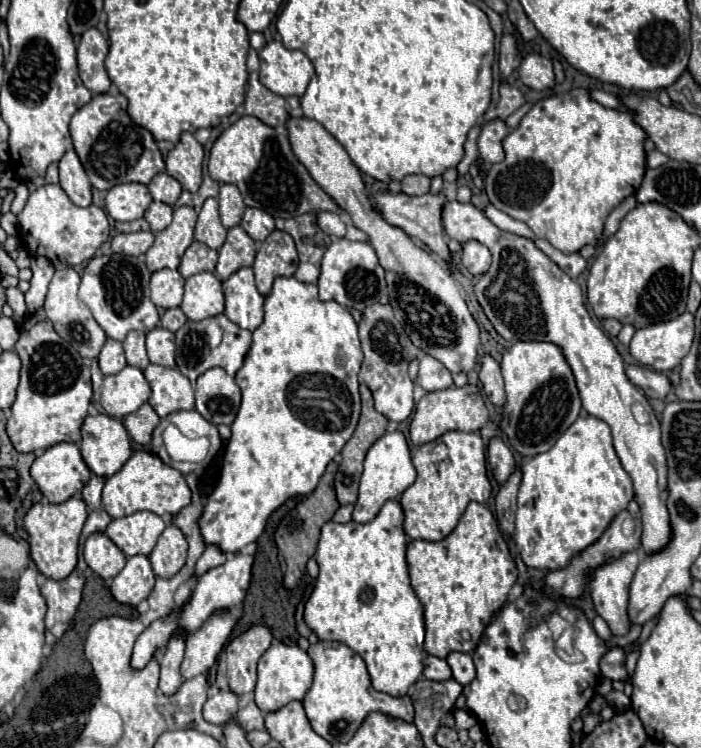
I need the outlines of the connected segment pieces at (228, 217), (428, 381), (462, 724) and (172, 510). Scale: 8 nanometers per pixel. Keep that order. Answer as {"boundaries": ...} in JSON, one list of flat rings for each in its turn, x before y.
{"boundaries":[[[221,185,221,193,217,197,219,201,219,215,223,227,235,227,239,225,243,213,245,213,245,203,235,185]],[[423,355,419,361,419,375,415,383,425,391,439,391,451,387,453,379,449,369,443,363,433,359,431,355]],[[457,711,455,713,455,731,461,731,461,729,469,729,477,723,477,717,469,711]],[[135,451,119,473,109,477,103,487,103,509,113,517,125,517,135,511,151,511,159,517,175,517,191,501,191,489,177,469,165,465,151,451]]]}

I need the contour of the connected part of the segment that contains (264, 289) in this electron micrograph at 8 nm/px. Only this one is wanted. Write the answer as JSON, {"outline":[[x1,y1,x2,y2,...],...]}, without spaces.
{"outline":[[273,231,257,251,253,271,261,295,269,295,277,277,291,277,297,269,297,251,289,233]]}

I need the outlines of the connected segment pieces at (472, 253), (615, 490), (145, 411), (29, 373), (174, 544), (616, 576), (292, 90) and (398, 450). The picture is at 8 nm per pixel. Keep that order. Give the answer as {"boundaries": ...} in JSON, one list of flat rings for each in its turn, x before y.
{"boundaries":[[[467,241,463,245,463,257,461,257,461,261,463,261,463,265,467,267,467,271,471,275,483,275,491,267,491,253,479,241]],[[593,415,579,417,549,451,525,459,521,471,523,481,517,495,513,539,521,551,525,565,535,569,555,571,567,567,573,557,577,557,581,551,585,551,601,537,601,533,609,527,613,517,619,511,627,509,629,501,635,497,631,477,621,467,621,461,613,449,613,437,609,425]],[[143,403,135,413,127,415,123,419,123,425,125,425,125,429,129,431,129,435,135,443,149,445,153,429,159,425,159,417,149,403]],[[43,311,29,315,19,333,15,351,21,357,21,383,17,399,7,419,7,435,19,453,33,453,35,449,49,449,57,443,81,441,81,425,87,417,93,397,89,363,67,341,55,333,53,323]],[[167,525,167,529,161,533,155,549,149,555,153,573,161,579,177,575,185,565,185,553,187,553,185,535,181,533,179,527]],[[627,551,621,557,599,565,589,581,591,599,595,611,609,623,613,635,625,635,629,631,627,621,627,599,629,585,637,571,637,551]],[[271,41,259,51,259,81,281,97,301,97,313,77,313,63,301,51,287,49,281,41]],[[401,431,385,433,367,451,365,471,363,471,363,477,361,477,359,499,355,503,353,521,367,523,367,521,375,519,375,515,379,513,383,503,389,501,389,499,397,499,415,481,415,477,417,477,417,471,415,471,413,463,411,463,411,453,409,453,409,445,407,445,405,435]]]}

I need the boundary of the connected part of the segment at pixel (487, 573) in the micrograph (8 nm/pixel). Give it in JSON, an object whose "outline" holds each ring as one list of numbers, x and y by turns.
{"outline":[[471,503,465,509,459,525,443,541,411,541,407,547,407,565,411,585,425,609,425,651,441,659,453,651,473,653,477,649,485,625,489,625,489,621,503,607,513,583,517,581,517,567,503,539,503,533,493,513,481,503]]}

